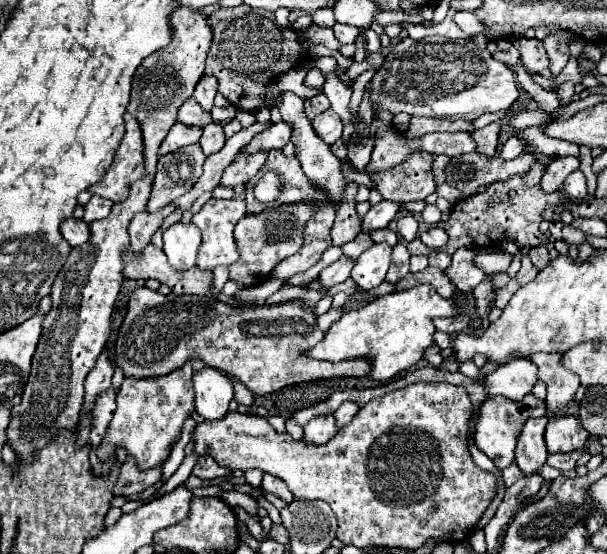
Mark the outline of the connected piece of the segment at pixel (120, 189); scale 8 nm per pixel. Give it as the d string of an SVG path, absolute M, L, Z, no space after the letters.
M126 112L126 132L116 150L116 156L110 164L110 170L104 174L100 182L90 186L92 194L108 198L112 202L126 200L128 188L138 180L144 178L144 140L140 132L138 120Z

